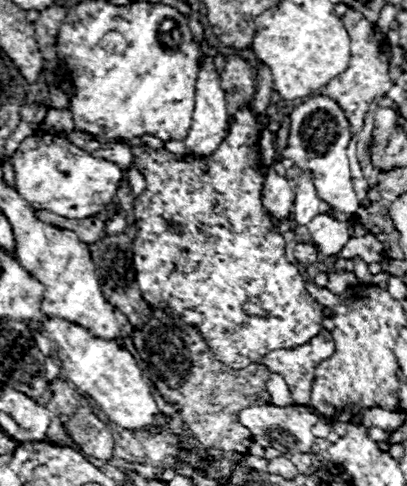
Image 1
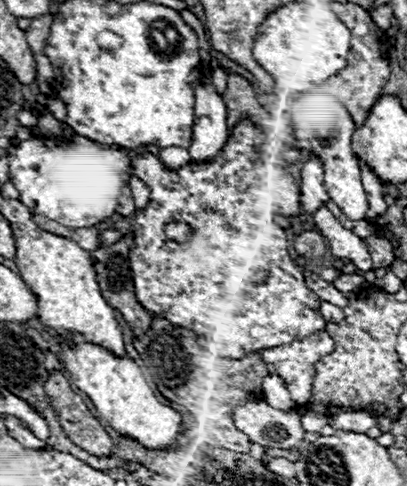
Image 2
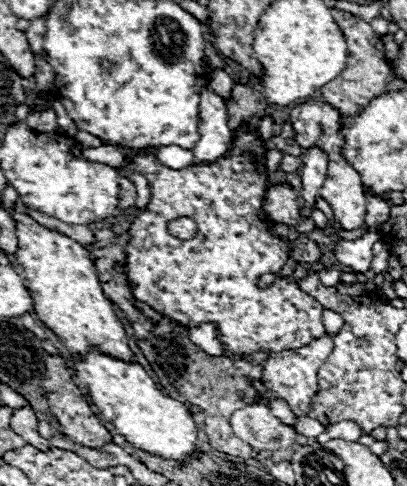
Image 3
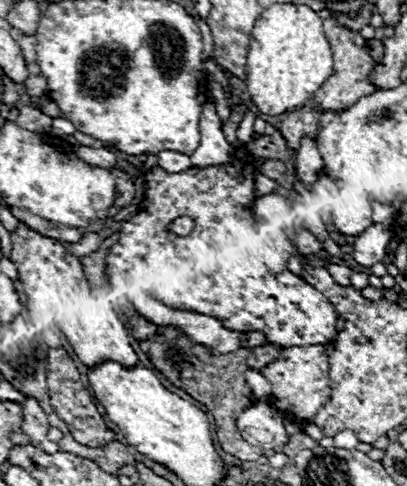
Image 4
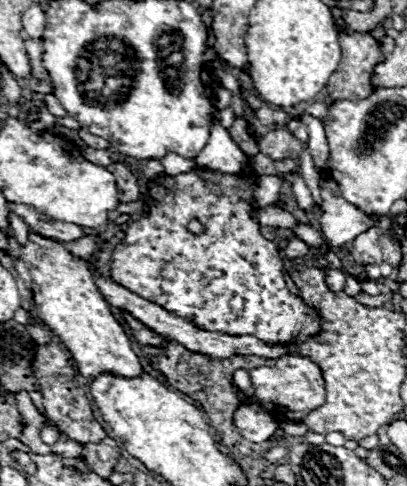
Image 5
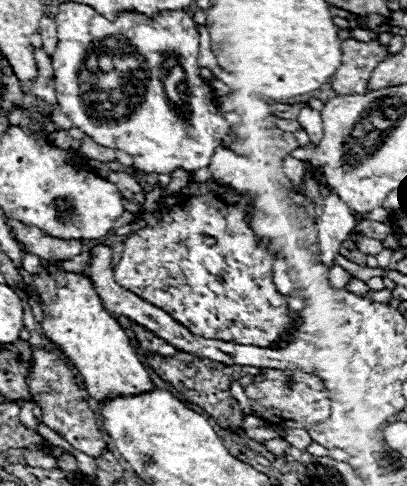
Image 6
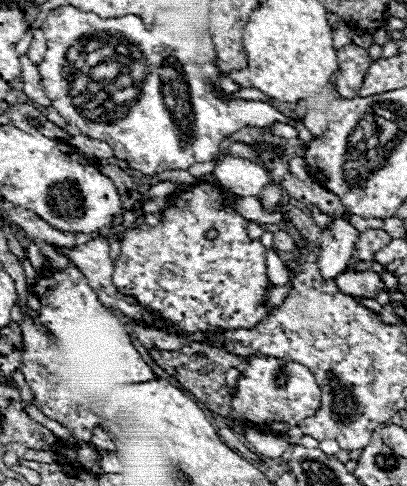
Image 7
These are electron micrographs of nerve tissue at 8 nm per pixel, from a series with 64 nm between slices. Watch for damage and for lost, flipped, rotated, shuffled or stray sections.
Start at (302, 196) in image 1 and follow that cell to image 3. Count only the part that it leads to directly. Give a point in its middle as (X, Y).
(315, 169)

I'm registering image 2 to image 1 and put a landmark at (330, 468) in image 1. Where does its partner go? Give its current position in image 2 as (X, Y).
(325, 458)

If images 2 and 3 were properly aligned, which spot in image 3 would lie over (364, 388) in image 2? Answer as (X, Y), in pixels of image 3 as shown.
(363, 393)

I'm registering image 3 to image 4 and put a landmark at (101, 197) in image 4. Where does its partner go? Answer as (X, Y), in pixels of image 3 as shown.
(105, 196)

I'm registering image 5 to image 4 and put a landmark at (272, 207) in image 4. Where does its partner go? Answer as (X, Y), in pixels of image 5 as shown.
(279, 205)

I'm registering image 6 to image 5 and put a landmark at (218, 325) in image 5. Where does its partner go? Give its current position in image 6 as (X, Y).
(220, 334)

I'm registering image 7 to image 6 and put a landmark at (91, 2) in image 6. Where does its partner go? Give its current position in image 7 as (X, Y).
(79, 0)

